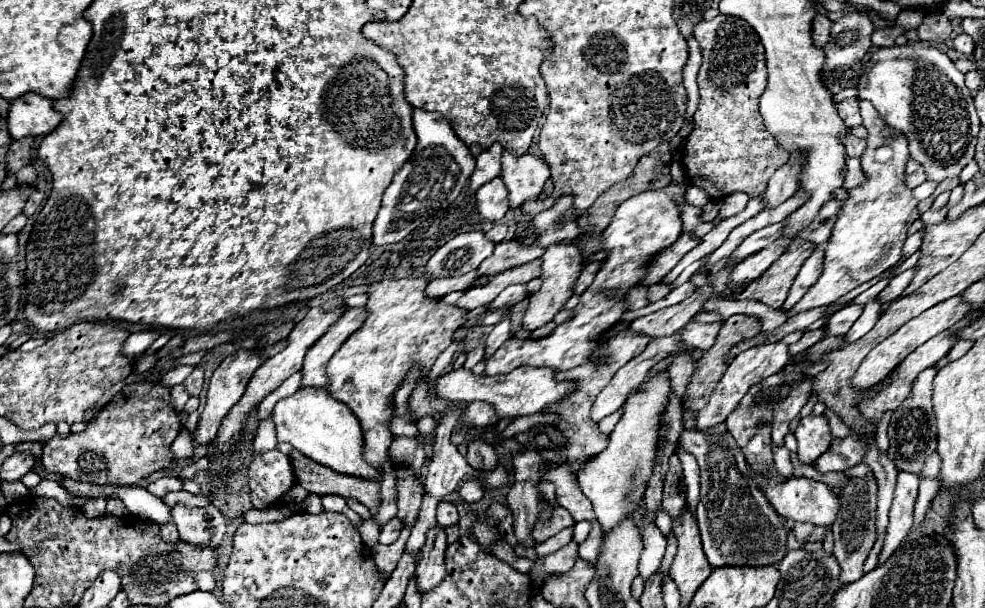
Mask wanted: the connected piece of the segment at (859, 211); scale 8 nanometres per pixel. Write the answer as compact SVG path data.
M859 101L859 109L863 125L869 131L867 149L861 155L861 167L867 175L867 181L855 189L849 189L849 199L843 201L841 215L825 247L823 273L817 283L799 299L799 303L785 311L787 317L831 305L851 289L897 265L901 261L901 249L907 239L907 231L911 223L919 219L917 199L913 199L911 189L903 185L905 163L909 161L907 139L899 131L887 127L869 101Z

